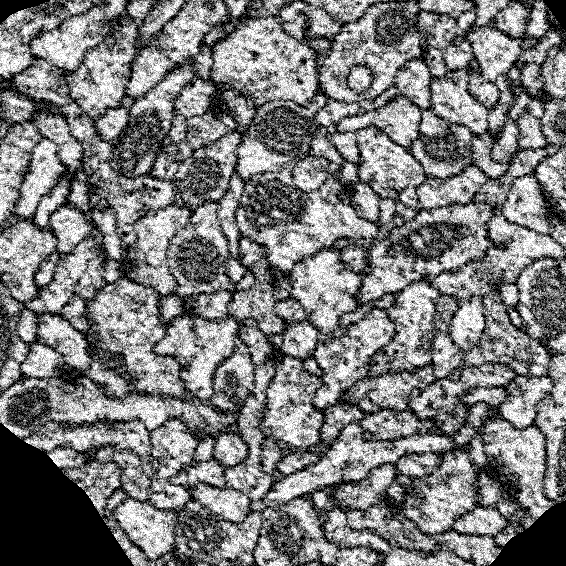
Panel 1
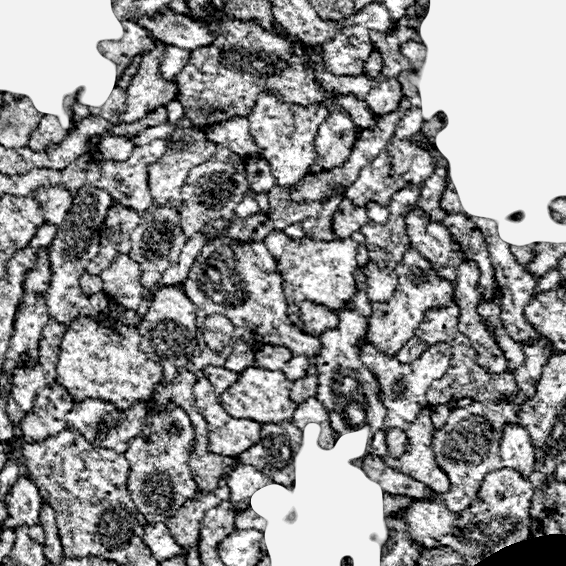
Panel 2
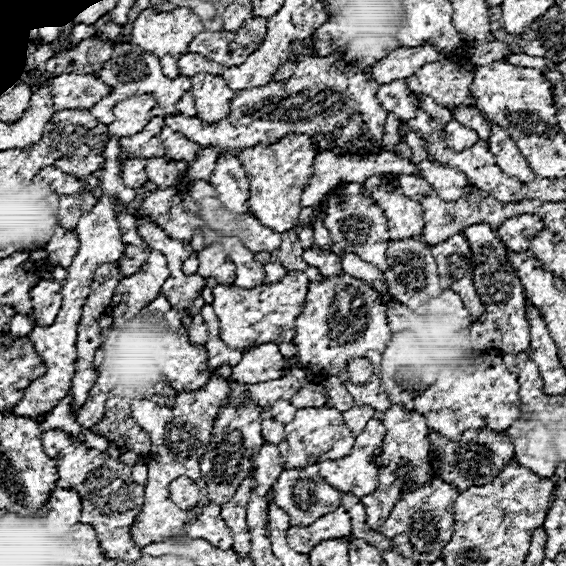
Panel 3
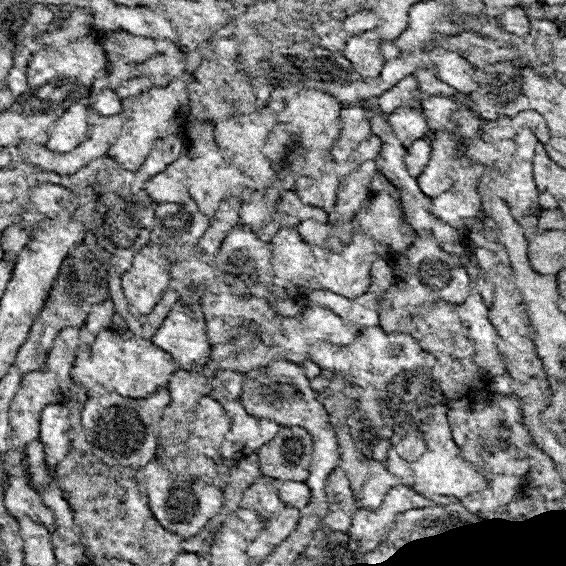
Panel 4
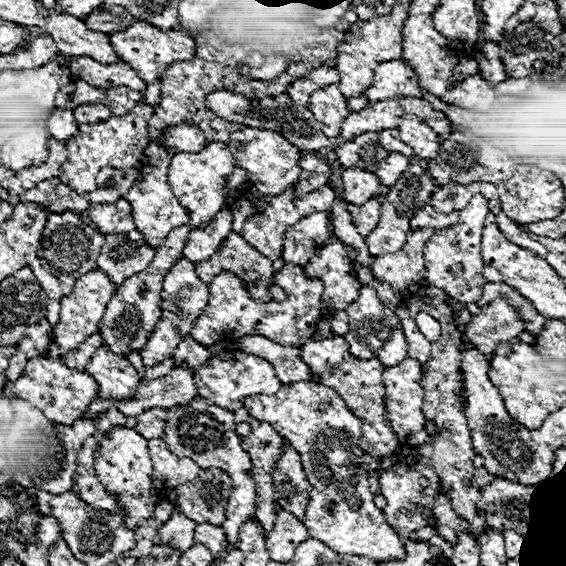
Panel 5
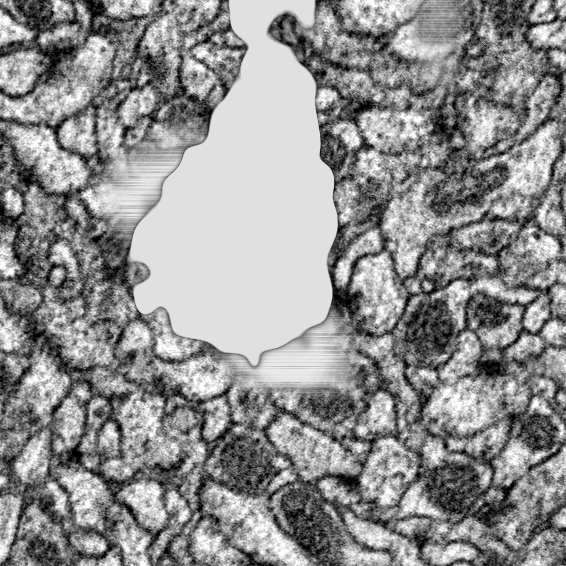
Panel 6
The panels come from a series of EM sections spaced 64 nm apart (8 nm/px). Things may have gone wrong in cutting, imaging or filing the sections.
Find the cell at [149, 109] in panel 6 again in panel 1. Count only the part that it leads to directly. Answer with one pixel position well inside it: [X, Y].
[233, 506]

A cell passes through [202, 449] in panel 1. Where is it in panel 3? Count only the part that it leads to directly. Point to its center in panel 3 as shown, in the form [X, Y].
[185, 106]

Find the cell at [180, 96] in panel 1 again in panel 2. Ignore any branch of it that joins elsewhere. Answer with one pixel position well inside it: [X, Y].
[90, 285]

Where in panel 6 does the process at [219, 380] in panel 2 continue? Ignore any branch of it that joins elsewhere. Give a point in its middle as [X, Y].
[425, 381]

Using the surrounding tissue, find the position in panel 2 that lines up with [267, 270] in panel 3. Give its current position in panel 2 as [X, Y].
[302, 227]

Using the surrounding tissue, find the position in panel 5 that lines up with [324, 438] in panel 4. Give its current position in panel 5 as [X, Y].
[244, 484]

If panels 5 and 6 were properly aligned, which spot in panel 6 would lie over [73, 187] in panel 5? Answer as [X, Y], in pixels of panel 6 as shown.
[185, 455]

